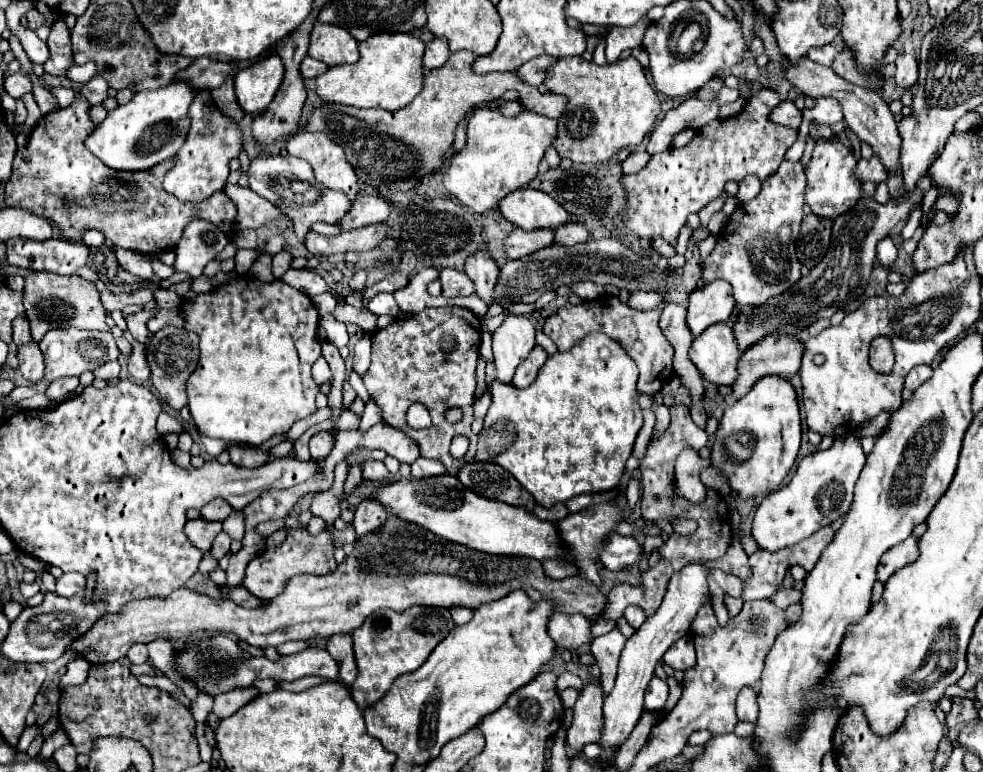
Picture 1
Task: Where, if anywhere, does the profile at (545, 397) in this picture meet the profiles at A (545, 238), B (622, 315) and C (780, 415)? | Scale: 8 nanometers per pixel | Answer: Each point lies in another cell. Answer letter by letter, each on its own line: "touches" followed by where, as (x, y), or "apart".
A: apart
B: touches (615, 341)
C: apart

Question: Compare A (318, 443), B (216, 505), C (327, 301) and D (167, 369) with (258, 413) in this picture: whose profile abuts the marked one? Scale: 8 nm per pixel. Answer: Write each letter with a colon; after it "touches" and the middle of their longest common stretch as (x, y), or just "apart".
A: apart
B: apart
C: touches (314, 306)
D: touches (197, 362)

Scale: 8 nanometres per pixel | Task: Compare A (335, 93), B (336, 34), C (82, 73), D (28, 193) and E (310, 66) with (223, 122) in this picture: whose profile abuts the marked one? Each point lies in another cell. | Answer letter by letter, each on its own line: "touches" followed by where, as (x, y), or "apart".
A: apart
B: apart
C: apart
D: touches (170, 193)
E: apart

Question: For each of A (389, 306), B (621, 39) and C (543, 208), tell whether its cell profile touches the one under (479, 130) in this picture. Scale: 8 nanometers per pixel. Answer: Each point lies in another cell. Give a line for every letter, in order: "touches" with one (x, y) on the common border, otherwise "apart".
A: apart
B: apart
C: touches (506, 195)

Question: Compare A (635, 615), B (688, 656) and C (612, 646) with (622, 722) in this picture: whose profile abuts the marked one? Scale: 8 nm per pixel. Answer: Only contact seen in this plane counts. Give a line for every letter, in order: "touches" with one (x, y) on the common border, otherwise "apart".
A: touches (642, 623)
B: touches (672, 645)
C: touches (616, 667)

